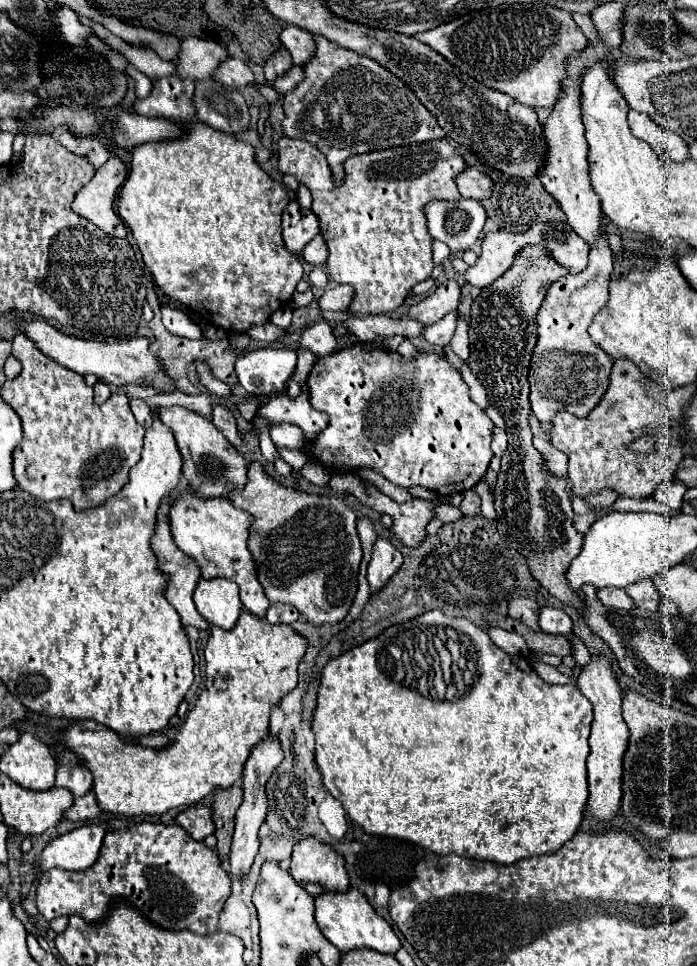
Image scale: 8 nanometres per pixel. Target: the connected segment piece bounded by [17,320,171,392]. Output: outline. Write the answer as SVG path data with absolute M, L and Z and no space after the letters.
M19 320L17 326L19 326L19 332L23 332L29 340L33 340L45 356L53 358L57 364L67 366L79 374L95 374L97 378L101 378L113 386L123 386L129 382L151 382L161 392L171 388L171 380L161 370L157 356L151 352L151 340L147 340L147 338L133 338L133 340L125 340L125 342L107 344L107 342L81 340L75 336L67 336L45 320Z

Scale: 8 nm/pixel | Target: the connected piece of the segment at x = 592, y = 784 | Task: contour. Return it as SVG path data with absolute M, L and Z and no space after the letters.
M591 656L591 662L581 670L577 678L579 690L593 704L593 724L589 736L589 756L587 756L587 772L589 772L589 802L585 814L597 820L611 820L619 810L621 800L621 776L623 776L623 752L627 750L629 728L621 716L621 700L623 690L619 688L611 664L603 656Z

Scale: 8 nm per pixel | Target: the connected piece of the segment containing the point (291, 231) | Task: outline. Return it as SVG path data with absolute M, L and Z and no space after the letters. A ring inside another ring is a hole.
M291 200L283 212L283 242L293 254L301 254L305 244L319 234L319 220L313 210L299 206Z

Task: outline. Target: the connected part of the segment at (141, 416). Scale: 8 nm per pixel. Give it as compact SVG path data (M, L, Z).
M131 398L131 410L137 418L139 424L143 426L151 426L151 408L145 400L139 400L139 398Z

